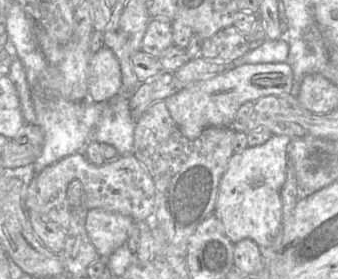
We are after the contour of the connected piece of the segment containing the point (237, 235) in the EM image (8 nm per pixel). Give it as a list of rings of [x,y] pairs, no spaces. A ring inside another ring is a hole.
[[[272,135],[264,144],[247,147],[230,158],[219,183],[214,214],[233,244],[251,239],[260,248],[267,248],[279,235],[282,226],[281,189],[286,179],[290,140],[287,136]]]

